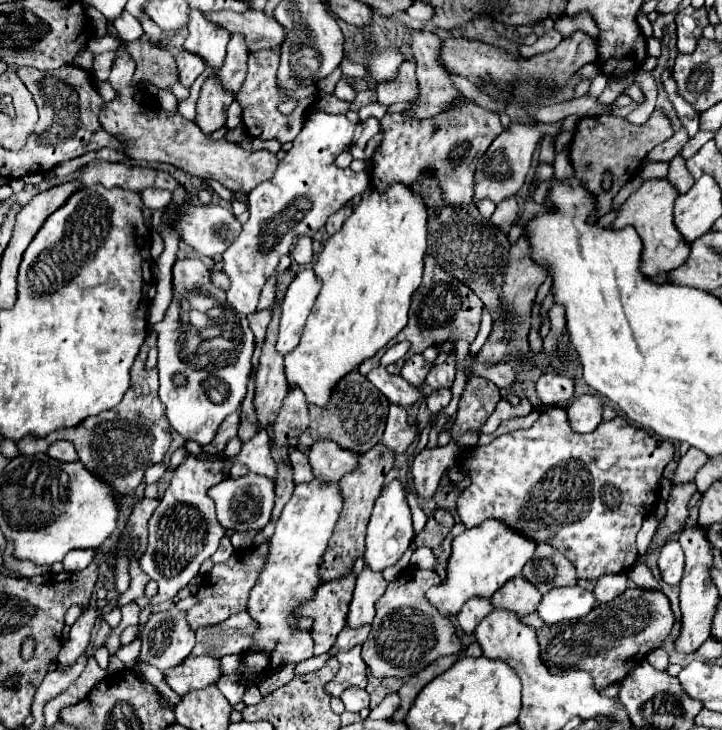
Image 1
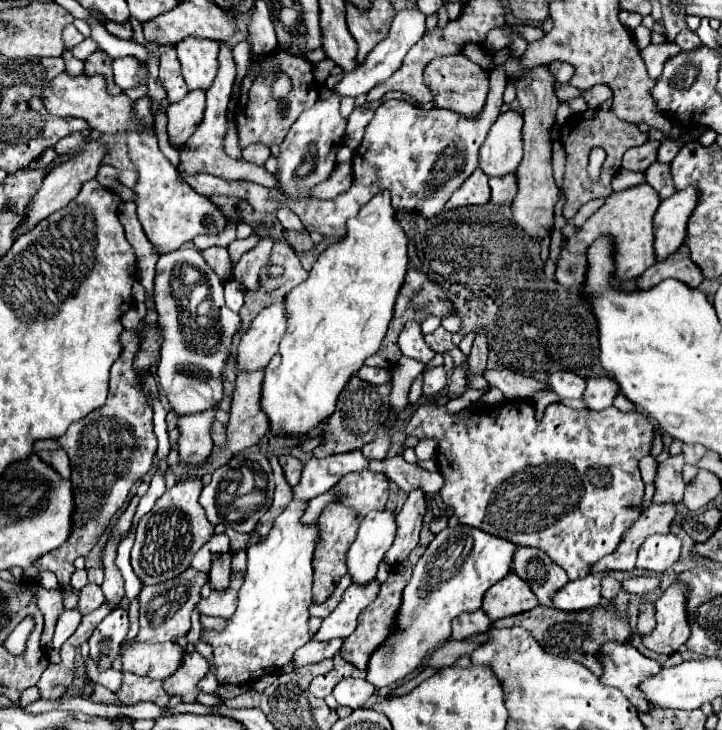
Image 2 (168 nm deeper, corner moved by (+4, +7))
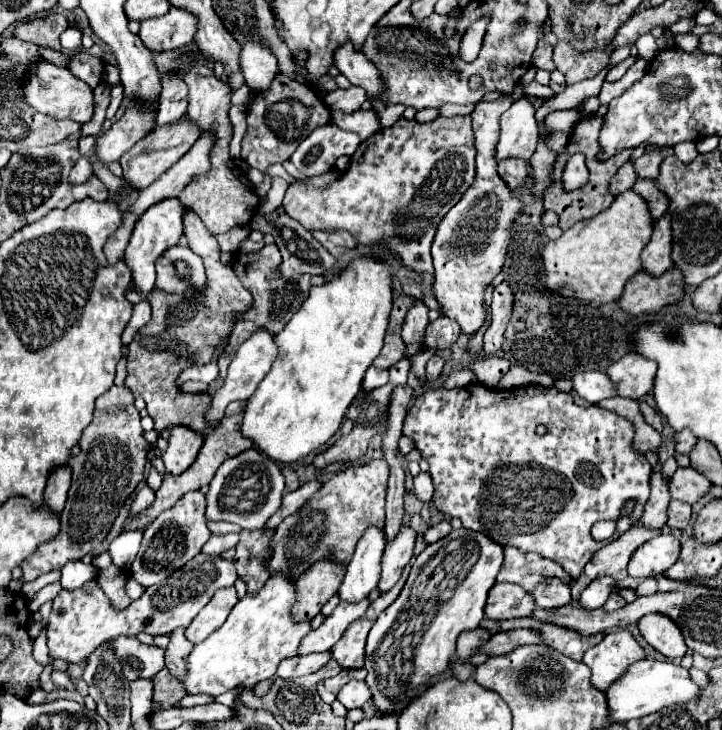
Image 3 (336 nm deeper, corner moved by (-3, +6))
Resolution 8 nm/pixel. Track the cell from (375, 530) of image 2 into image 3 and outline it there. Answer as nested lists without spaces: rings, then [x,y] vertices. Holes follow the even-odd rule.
[[[370,526],[358,540],[356,552],[346,570],[346,578],[338,590],[342,600],[360,602],[368,598],[368,594],[378,586],[384,548],[386,548],[384,530]]]

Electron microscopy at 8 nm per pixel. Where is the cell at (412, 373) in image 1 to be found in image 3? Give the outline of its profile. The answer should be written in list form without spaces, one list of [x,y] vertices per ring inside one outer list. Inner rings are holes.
[[[416,302],[406,316],[404,328],[402,328],[402,340],[406,344],[418,344],[424,346],[424,330],[428,328],[430,320],[428,320],[428,308],[424,306],[424,302]]]

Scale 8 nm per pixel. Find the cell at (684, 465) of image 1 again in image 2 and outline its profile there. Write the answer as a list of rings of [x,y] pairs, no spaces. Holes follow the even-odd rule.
[[[669,457],[657,465],[657,475],[655,475],[655,495],[653,503],[665,505],[665,503],[681,503],[683,499],[683,477],[681,477],[681,467],[685,459]]]

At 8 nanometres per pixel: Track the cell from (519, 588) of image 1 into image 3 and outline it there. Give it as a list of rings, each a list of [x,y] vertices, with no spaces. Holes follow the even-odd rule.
[[[512,582],[494,584],[488,592],[486,616],[492,620],[508,620],[532,616],[536,610],[536,602],[532,594],[528,594],[522,586],[514,586]]]

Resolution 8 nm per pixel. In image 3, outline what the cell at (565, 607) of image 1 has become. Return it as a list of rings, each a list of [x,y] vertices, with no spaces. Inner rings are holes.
[[[596,578],[596,580],[592,580],[592,582],[584,588],[584,592],[582,592],[580,598],[576,600],[576,604],[578,604],[578,606],[584,606],[586,610],[602,608],[616,584],[618,584],[618,582],[612,580],[612,578]]]

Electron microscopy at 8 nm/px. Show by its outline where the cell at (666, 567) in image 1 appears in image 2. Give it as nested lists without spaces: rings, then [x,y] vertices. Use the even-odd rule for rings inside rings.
[[[667,533],[667,535],[649,537],[639,549],[635,567],[649,571],[649,573],[663,573],[673,563],[677,563],[679,551],[681,551],[681,541],[677,537],[675,539],[669,539],[669,537],[675,537],[675,535]]]

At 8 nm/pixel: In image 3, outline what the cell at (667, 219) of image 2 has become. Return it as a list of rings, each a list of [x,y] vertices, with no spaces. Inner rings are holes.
[[[664,214],[656,224],[654,224],[654,234],[648,246],[642,252],[642,268],[648,274],[660,276],[668,268],[672,268],[672,228],[670,228],[672,216]]]

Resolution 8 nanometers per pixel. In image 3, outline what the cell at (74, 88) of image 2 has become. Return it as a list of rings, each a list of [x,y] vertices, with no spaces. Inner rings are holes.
[[[40,62],[38,66],[32,66],[28,72],[28,80],[24,84],[24,96],[32,108],[36,108],[42,114],[48,114],[56,120],[76,120],[80,124],[90,122],[94,116],[94,92],[86,86],[86,82],[80,82],[80,78],[72,76],[68,68],[54,66],[50,62]]]

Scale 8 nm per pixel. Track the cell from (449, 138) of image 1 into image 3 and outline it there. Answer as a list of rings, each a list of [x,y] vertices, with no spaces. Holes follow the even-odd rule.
[[[438,116],[436,120],[426,124],[400,118],[396,126],[390,126],[388,130],[378,130],[372,138],[364,140],[356,150],[356,154],[352,154],[350,168],[346,170],[346,174],[336,182],[332,182],[332,186],[328,188],[310,188],[300,184],[290,186],[282,206],[286,208],[286,214],[296,222],[300,222],[306,230],[348,230],[362,244],[384,240],[404,260],[406,266],[422,272],[424,304],[441,314],[436,298],[432,298],[430,294],[430,278],[434,274],[430,244],[436,234],[438,222],[474,182],[476,176],[474,156],[476,148],[474,148],[470,116],[454,116],[454,118]]]

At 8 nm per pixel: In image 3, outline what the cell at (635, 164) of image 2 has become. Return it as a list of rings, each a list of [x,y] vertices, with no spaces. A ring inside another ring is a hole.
[[[626,162],[618,172],[616,176],[612,178],[612,184],[610,184],[610,190],[612,194],[622,194],[624,190],[630,190],[632,184],[636,182],[636,170],[634,170],[634,162]]]

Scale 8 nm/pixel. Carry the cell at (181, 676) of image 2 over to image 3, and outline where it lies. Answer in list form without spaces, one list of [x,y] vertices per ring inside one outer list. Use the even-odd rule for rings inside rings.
[[[174,630],[170,634],[170,646],[166,648],[166,668],[174,678],[182,678],[186,664],[188,664],[188,654],[192,652],[192,642],[186,640],[184,630]]]

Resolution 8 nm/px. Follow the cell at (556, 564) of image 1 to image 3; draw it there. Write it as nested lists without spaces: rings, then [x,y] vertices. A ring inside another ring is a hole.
[[[544,578],[540,586],[532,592],[538,608],[560,608],[572,602],[570,584],[560,582],[560,578]]]

